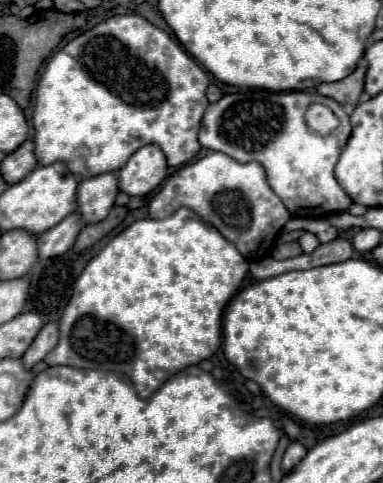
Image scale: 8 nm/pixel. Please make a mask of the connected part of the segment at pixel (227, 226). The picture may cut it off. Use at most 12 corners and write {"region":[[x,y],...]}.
{"region":[[222,152],[168,176],[148,212],[182,206],[246,258],[290,212],[264,168]]}

